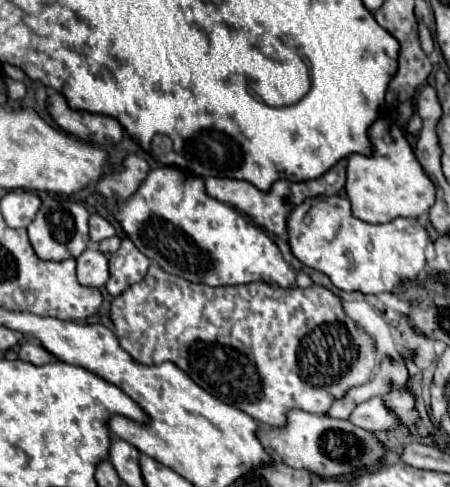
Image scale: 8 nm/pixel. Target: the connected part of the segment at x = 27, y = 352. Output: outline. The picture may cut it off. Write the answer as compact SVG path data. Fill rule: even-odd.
M22 342L20 350L18 350L18 358L30 364L48 364L52 360L52 356L38 344L38 342Z

